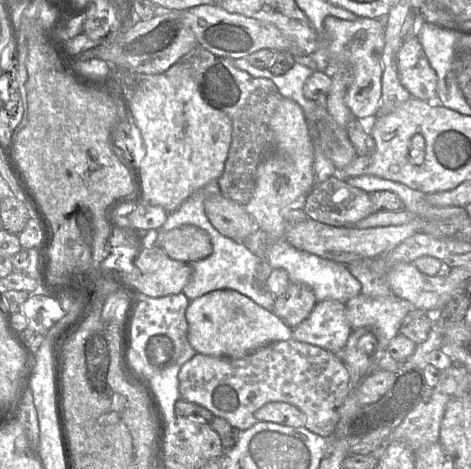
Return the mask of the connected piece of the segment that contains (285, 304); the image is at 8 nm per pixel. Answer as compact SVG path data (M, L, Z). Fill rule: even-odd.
M290 282L287 290L275 299L273 313L293 331L310 315L316 303L315 295L308 286Z

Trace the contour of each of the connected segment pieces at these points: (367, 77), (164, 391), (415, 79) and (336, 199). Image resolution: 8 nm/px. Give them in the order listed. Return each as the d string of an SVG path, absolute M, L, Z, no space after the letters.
M327 17L324 29L329 36L329 62L325 73L331 77L338 69L349 73L345 104L358 120L370 120L377 115L382 92L382 53L385 45L385 25L382 19L357 18L354 21Z
M185 340L185 345L176 362L149 379L160 405L166 428L167 424L175 419L175 403L181 398L178 381L179 371L196 354L197 352Z
M415 35L410 36L399 49L397 67L401 84L412 97L427 102L437 101L437 74Z
M339 173L316 183L303 208L308 218L334 226L352 226L373 213L369 193L349 185Z

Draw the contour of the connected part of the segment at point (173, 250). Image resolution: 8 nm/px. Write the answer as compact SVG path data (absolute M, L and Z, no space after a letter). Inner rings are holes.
M182 225L166 232L158 231L157 244L172 259L192 263L213 252L208 233L194 225Z

